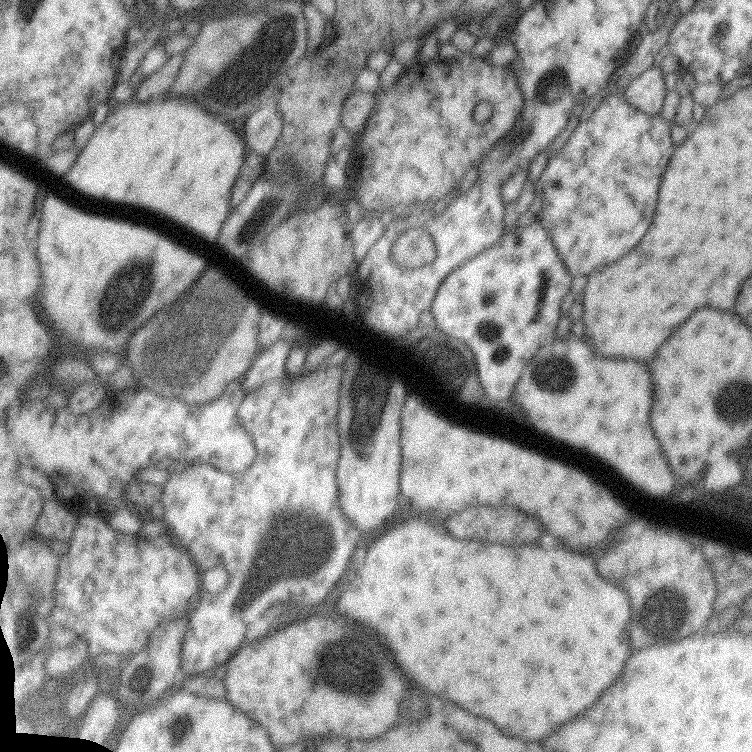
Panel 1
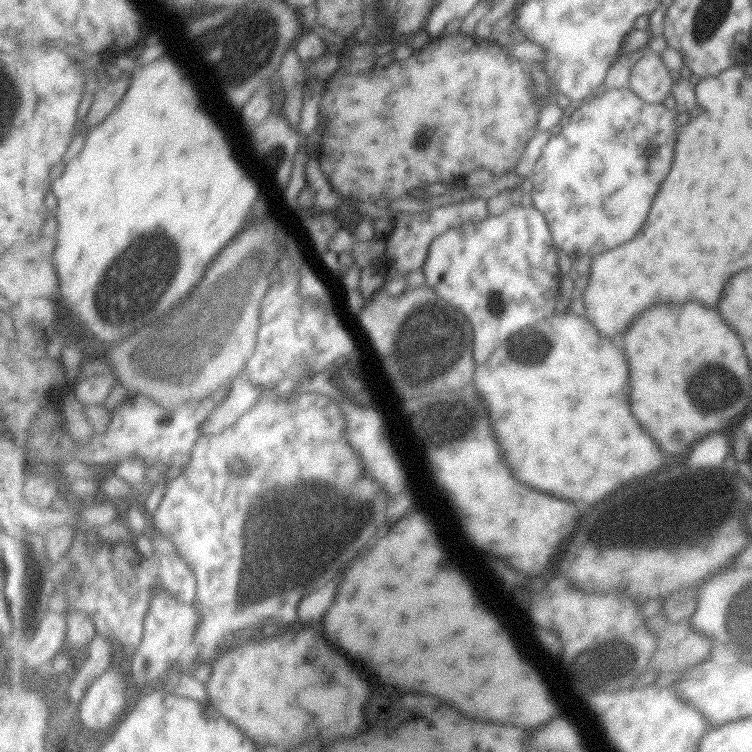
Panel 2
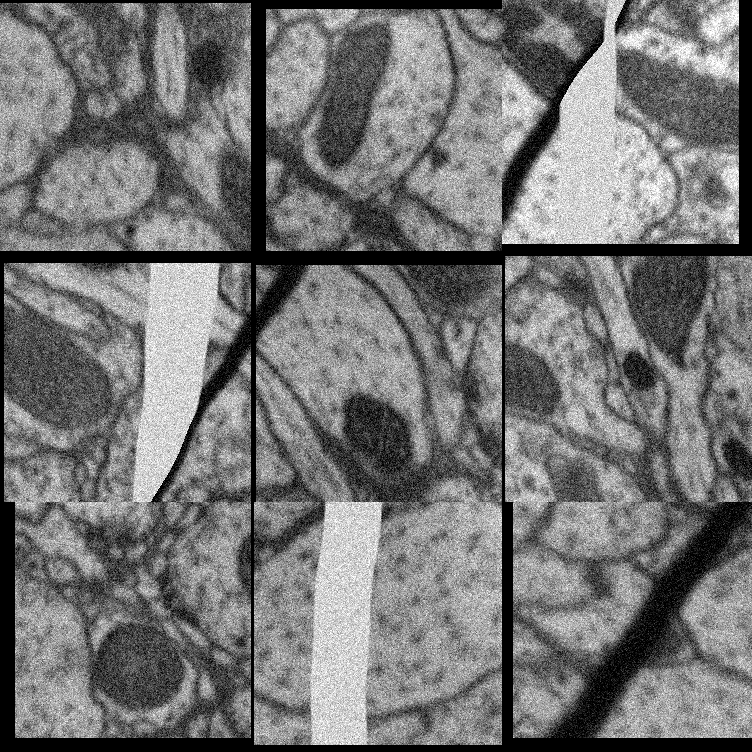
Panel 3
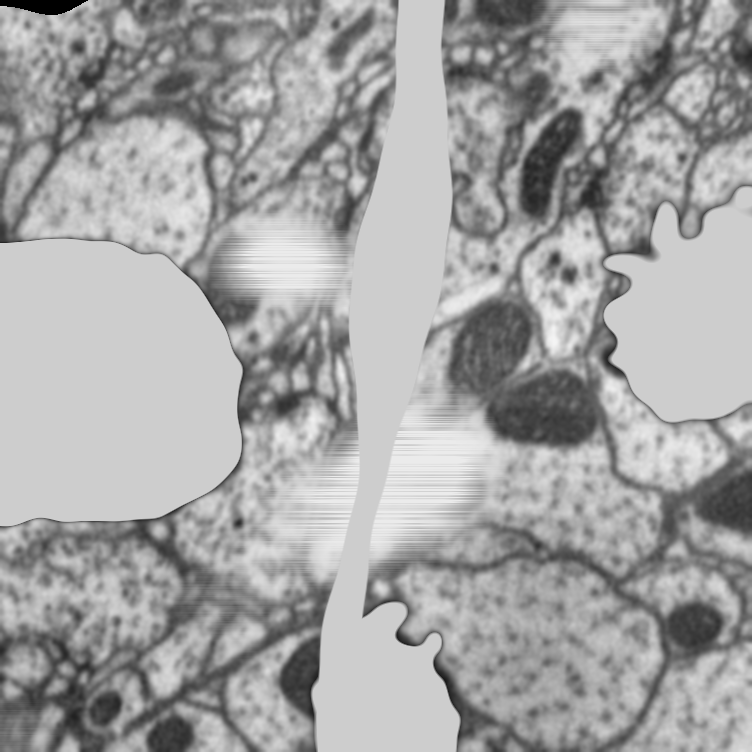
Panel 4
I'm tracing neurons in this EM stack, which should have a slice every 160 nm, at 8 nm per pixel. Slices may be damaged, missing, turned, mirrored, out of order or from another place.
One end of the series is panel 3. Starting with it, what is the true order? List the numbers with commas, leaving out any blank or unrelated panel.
3, 2, 1, 4

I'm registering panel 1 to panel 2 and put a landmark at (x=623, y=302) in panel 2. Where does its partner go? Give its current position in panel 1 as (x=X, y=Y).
(x=627, y=310)

